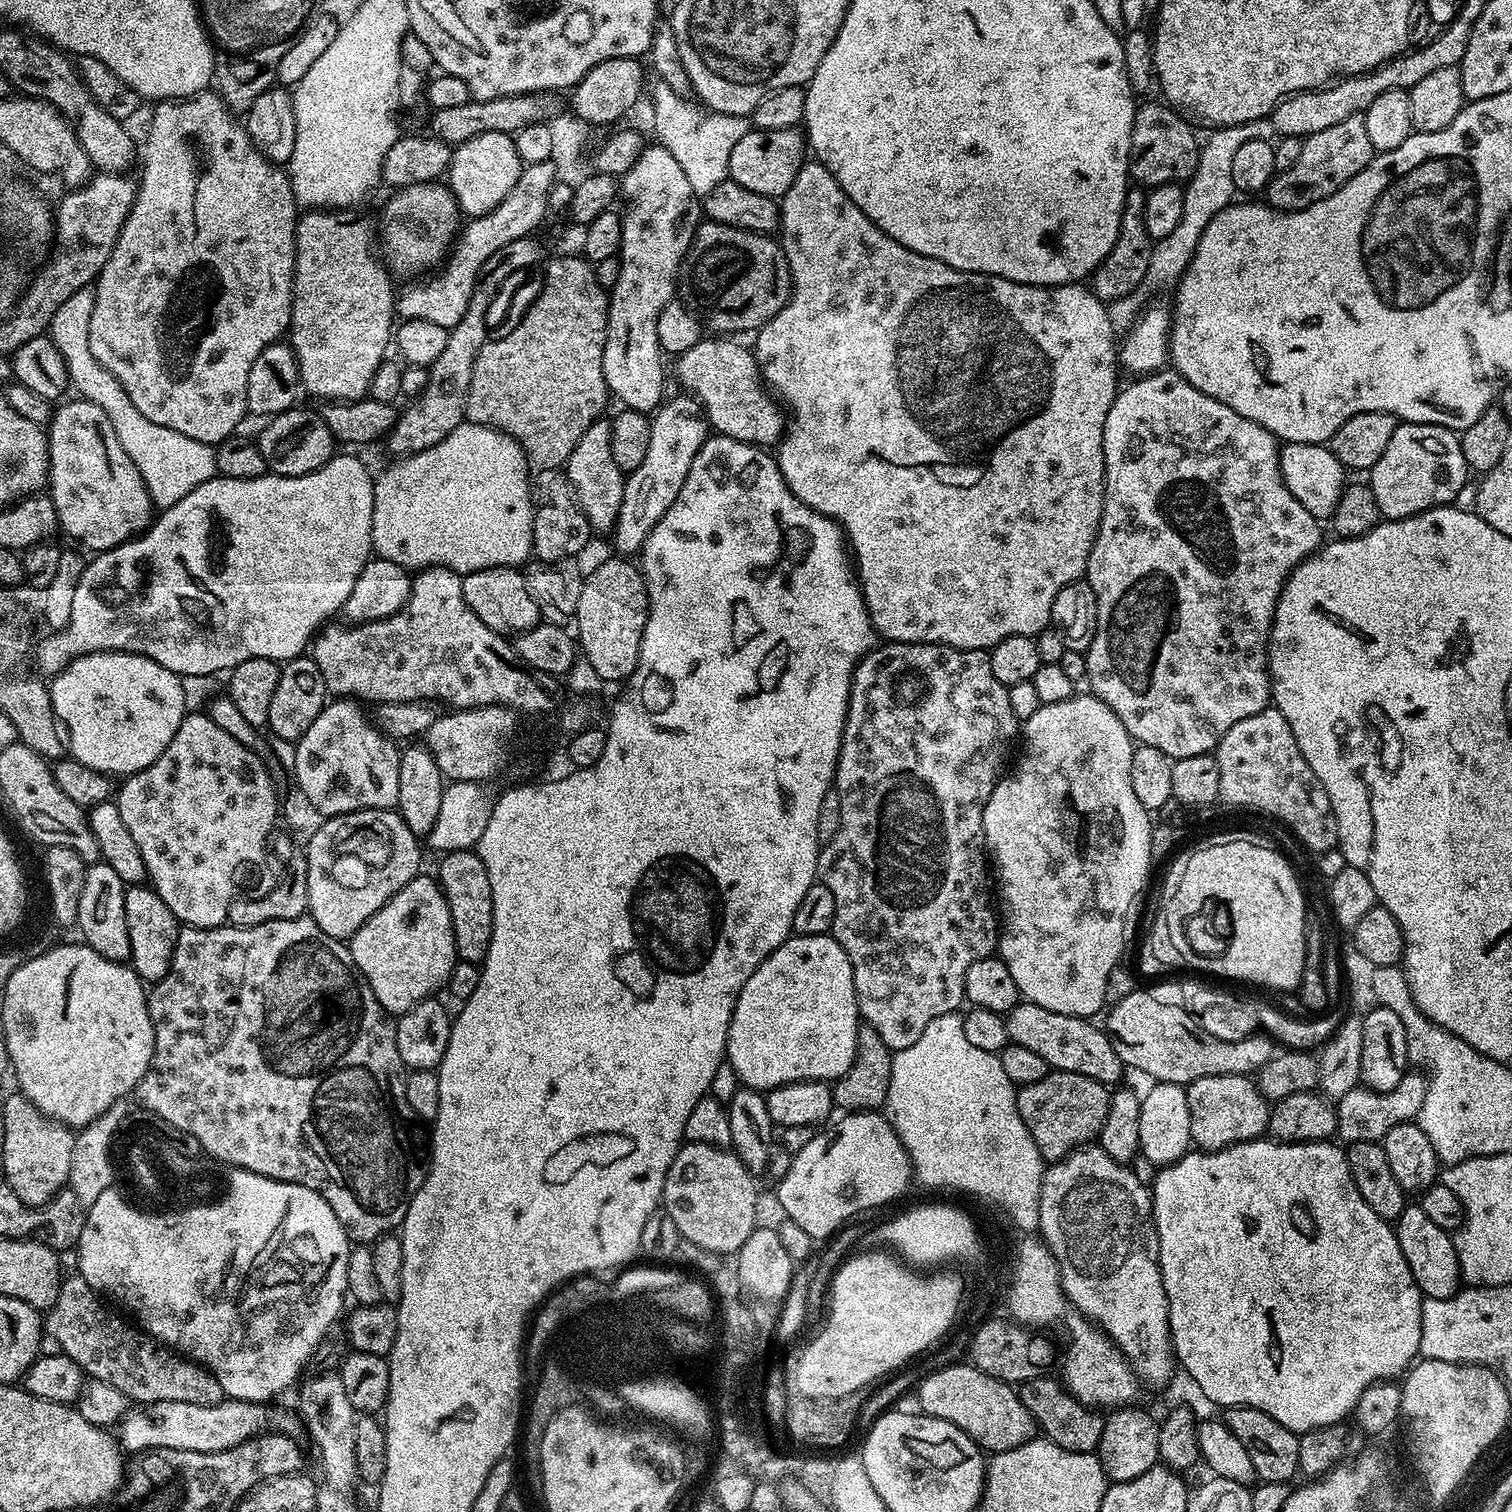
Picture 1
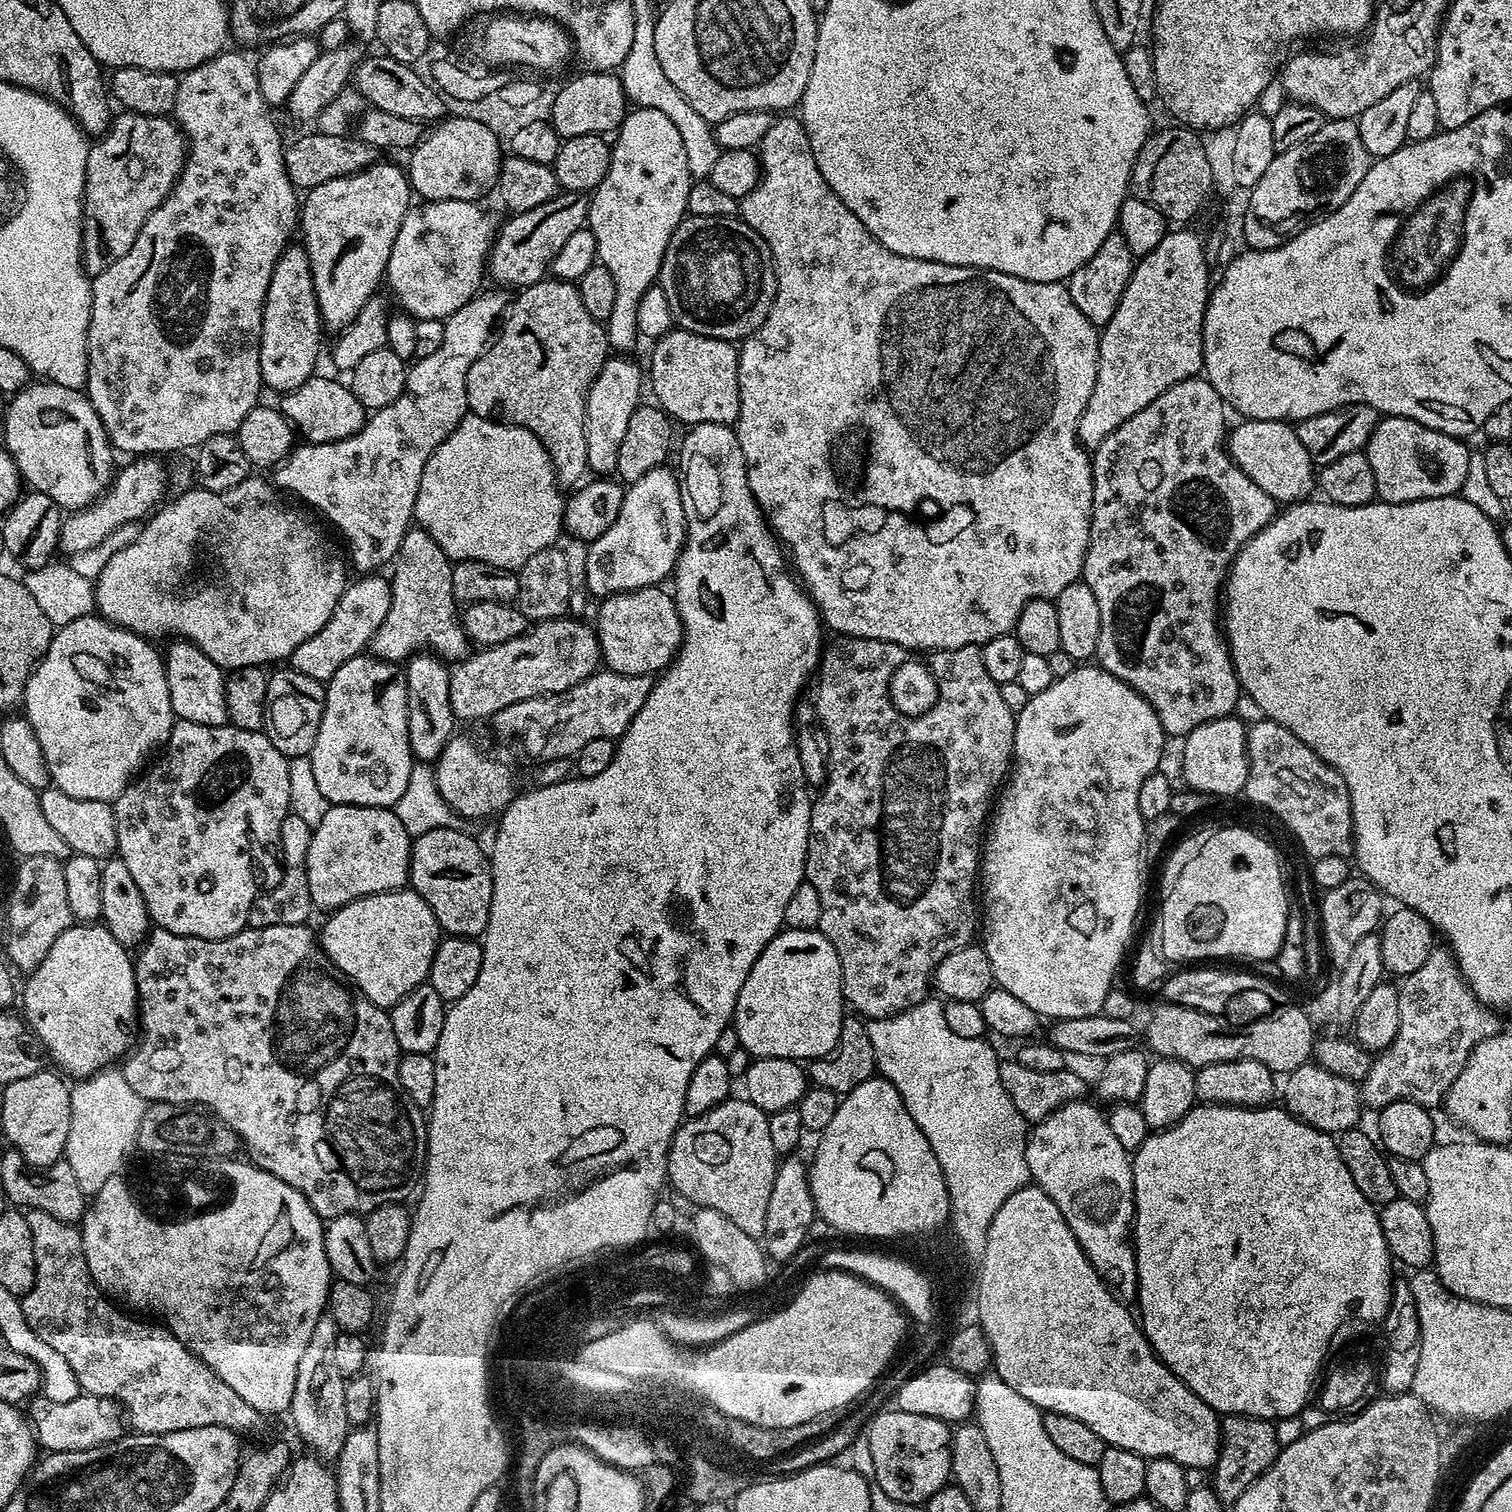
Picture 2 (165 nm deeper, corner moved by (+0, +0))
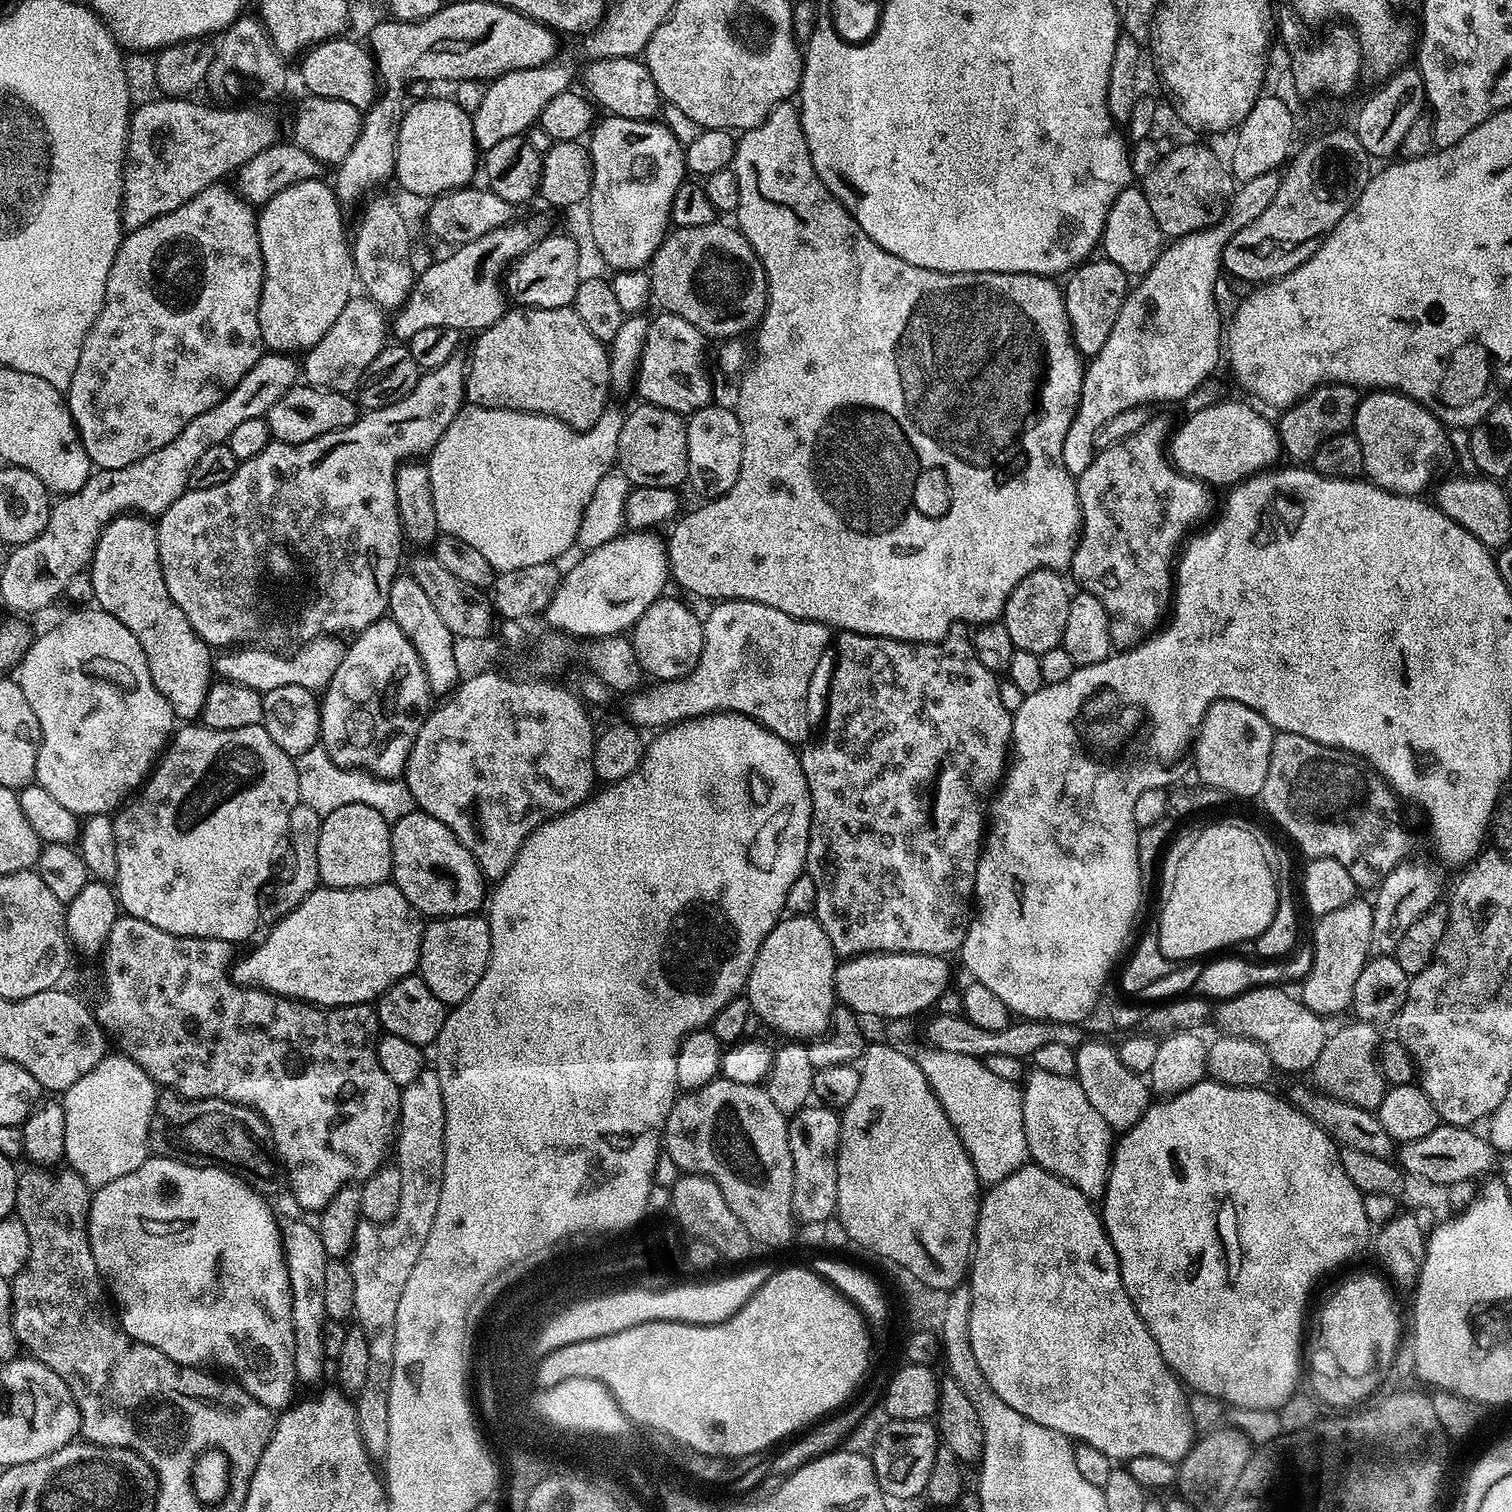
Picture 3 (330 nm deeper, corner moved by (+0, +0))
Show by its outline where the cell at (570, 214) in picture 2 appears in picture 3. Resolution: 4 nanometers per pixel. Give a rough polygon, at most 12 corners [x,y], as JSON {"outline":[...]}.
{"outline":[[491,228],[412,283],[390,332],[479,334],[506,311],[502,277],[537,242]]}

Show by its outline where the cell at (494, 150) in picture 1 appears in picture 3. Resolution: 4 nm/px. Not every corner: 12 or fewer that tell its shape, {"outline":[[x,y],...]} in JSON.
{"outline":[[405,107],[395,183],[435,198],[478,176],[470,113]]}

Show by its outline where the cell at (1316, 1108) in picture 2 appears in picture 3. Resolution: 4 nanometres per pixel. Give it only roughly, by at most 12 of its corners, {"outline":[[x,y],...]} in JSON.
{"outline":[[1381,1029],[1329,1035],[1310,1070],[1327,1096],[1379,1109]]}

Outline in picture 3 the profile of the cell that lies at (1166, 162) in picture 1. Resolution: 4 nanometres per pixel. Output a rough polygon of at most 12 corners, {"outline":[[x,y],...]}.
{"outline":[[1204,144],[1159,157],[1142,191],[1165,237],[1219,222],[1234,177]]}

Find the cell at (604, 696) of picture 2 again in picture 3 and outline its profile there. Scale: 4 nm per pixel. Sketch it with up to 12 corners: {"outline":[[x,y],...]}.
{"outline":[[753,600],[702,620],[698,666],[627,697],[660,730],[740,712],[809,739],[828,625]]}

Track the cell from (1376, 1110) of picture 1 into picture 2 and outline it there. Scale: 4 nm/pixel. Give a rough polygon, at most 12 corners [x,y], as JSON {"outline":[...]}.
{"outline":[[1433,947],[1398,987],[1398,1034],[1359,1085],[1373,1110],[1445,1099],[1501,1031]]}

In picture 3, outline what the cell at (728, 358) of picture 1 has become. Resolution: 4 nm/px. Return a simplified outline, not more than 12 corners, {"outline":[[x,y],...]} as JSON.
{"outline":[[678,314],[648,321],[634,388],[691,414],[713,403],[704,333]]}

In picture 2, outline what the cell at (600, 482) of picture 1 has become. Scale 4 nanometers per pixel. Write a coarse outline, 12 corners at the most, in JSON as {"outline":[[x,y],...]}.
{"outline":[[612,354],[586,398],[588,472],[615,473],[640,368]]}

